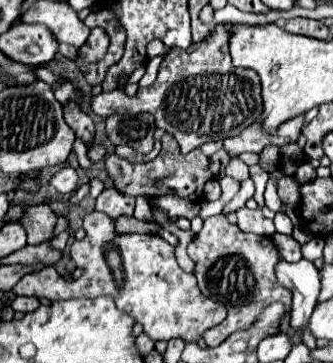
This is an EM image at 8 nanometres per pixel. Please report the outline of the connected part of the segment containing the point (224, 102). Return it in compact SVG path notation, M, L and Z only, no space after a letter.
M220 24L206 40L190 44L190 48L186 50L170 48L164 62L160 64L158 78L154 80L154 104L150 104L148 86L140 88L134 98L124 96L120 106L126 108L126 114L154 112L156 126L172 134L180 144L182 152L190 152L204 142L238 136L260 116L262 98L258 74L248 68L232 66L228 40L230 28Z

